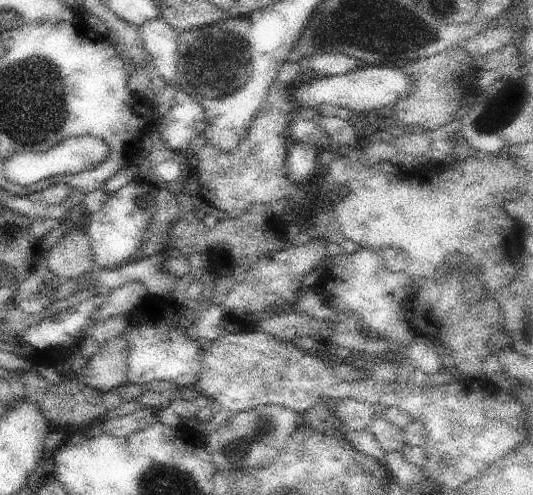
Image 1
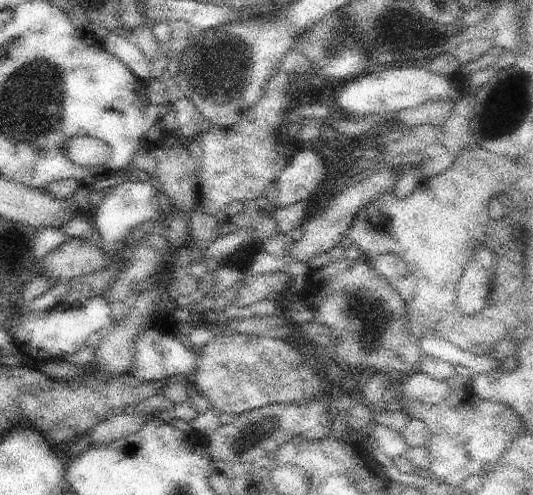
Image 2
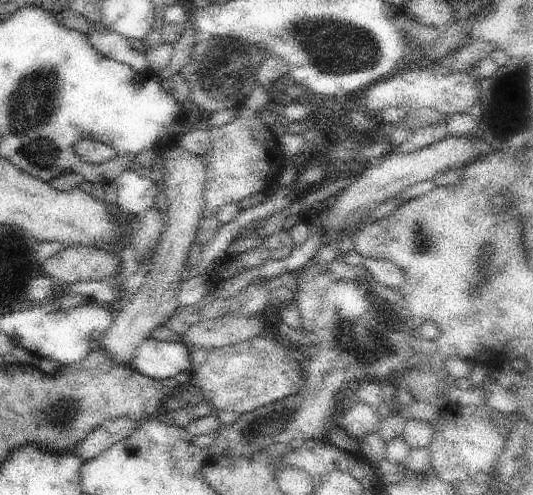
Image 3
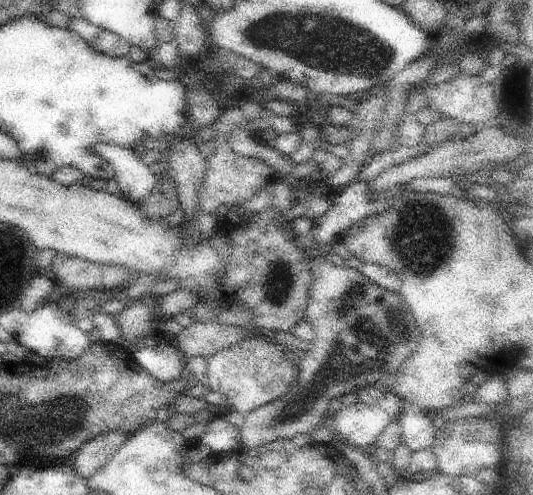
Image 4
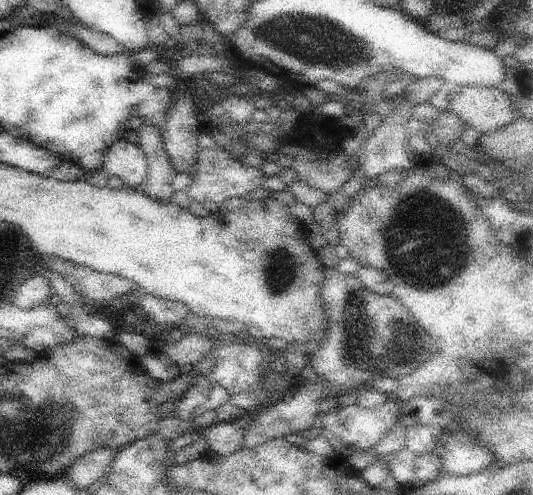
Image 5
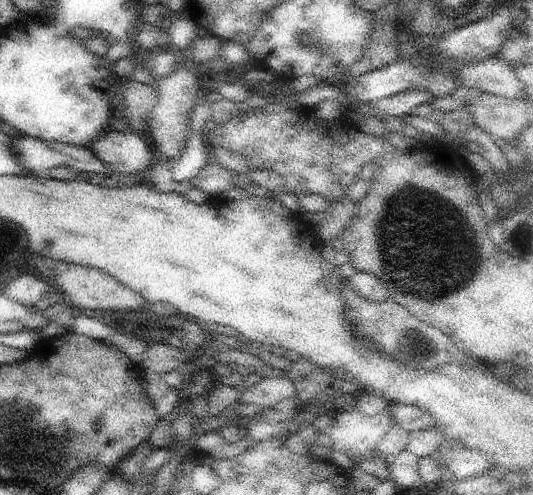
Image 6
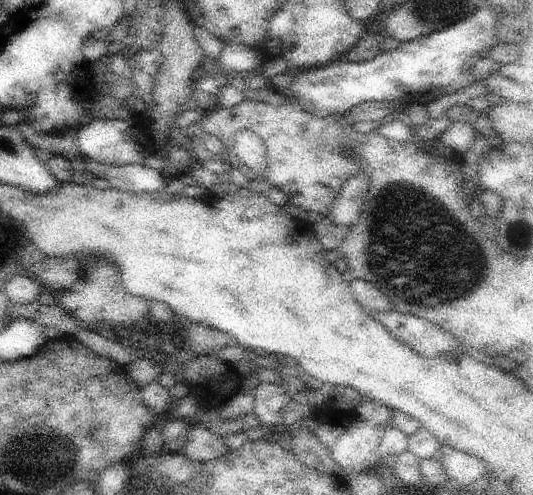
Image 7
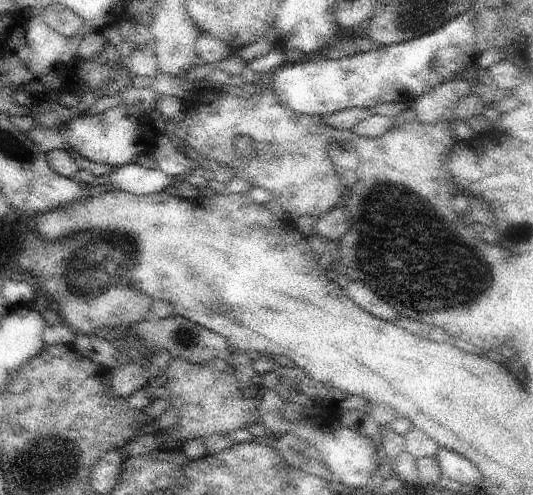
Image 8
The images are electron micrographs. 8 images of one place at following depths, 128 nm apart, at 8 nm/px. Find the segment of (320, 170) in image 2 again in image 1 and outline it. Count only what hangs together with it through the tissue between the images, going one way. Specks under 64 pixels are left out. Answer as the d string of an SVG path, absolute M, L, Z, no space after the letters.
M299 141L293 144L286 157L286 178L291 184L302 188L303 180L307 180L317 166L317 154L315 146Z

